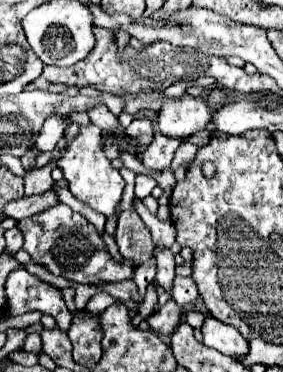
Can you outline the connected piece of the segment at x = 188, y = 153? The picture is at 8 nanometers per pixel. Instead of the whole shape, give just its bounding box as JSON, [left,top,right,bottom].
[171,143,199,170]

